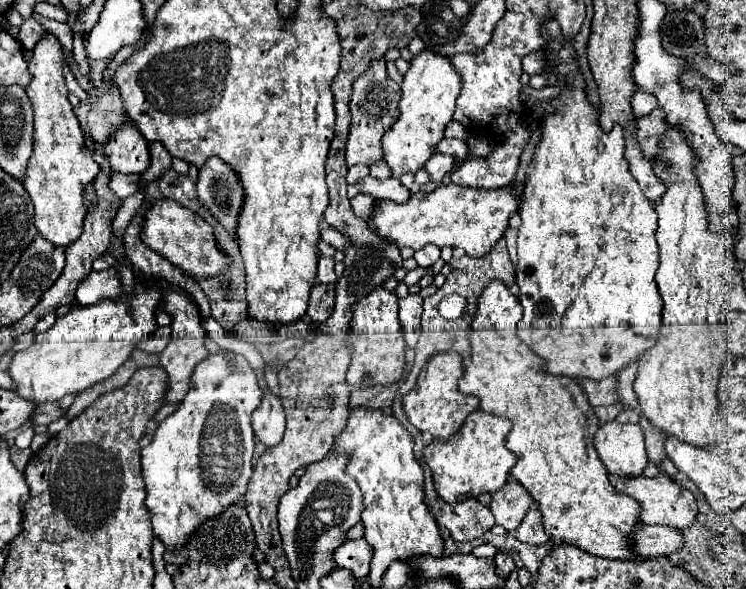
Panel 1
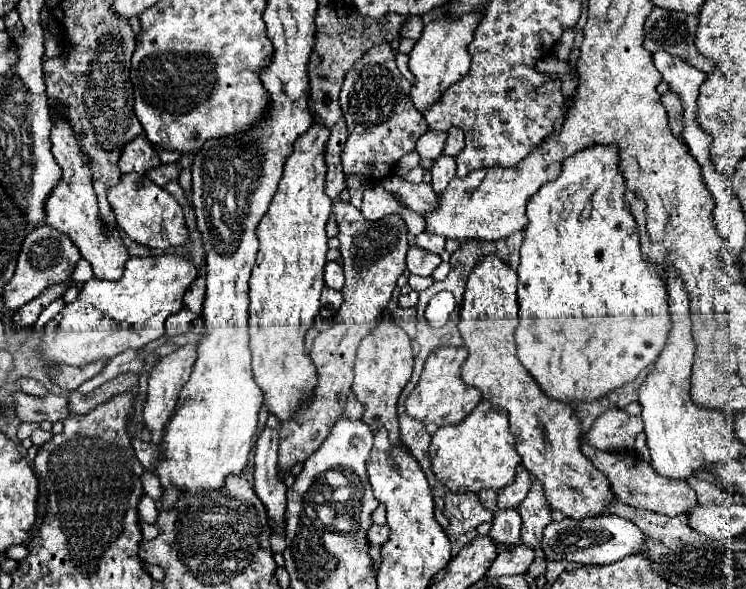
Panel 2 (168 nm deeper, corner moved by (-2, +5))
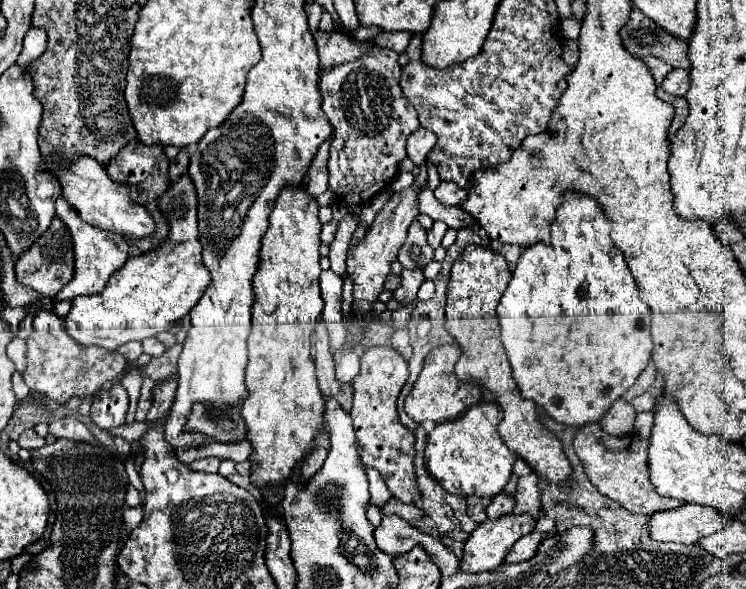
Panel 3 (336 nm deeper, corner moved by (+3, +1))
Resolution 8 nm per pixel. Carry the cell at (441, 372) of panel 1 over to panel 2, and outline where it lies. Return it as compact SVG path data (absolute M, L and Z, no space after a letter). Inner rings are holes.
M443 346L439 350L435 350L423 368L423 374L419 378L419 384L413 388L413 392L409 394L405 406L407 406L407 414L421 420L423 424L435 422L435 424L457 424L461 422L467 414L471 414L471 410L481 402L481 392L477 388L467 386L461 380L461 364L467 358L467 350L465 348L457 348L457 346Z

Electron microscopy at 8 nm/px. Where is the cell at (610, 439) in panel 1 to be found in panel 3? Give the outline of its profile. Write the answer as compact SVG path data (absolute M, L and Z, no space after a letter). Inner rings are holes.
M616 400L610 410L604 414L604 418L600 418L600 426L606 434L620 438L620 436L628 436L634 432L634 420L636 420L636 412L630 406L630 402L626 400Z

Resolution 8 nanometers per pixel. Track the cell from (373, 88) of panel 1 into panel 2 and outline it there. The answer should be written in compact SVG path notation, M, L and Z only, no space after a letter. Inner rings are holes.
M389 44L373 46L345 74L339 106L347 122L347 142L341 152L345 176L359 174L379 182L393 172L401 156L415 150L415 142L429 130L423 114L411 102L411 84L395 66L395 54Z

